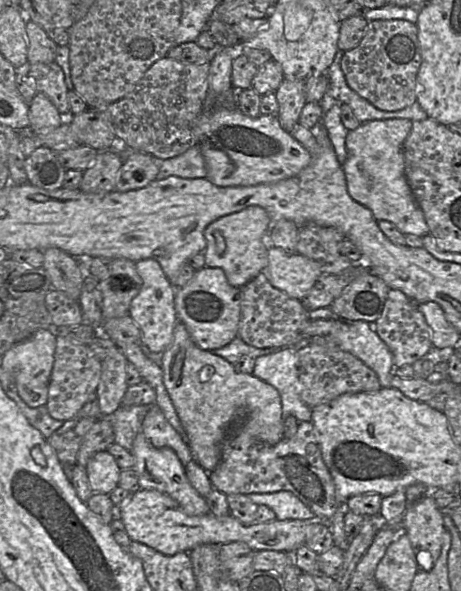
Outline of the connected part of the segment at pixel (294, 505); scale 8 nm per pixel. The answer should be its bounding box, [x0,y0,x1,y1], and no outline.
[247,491,315,520]

